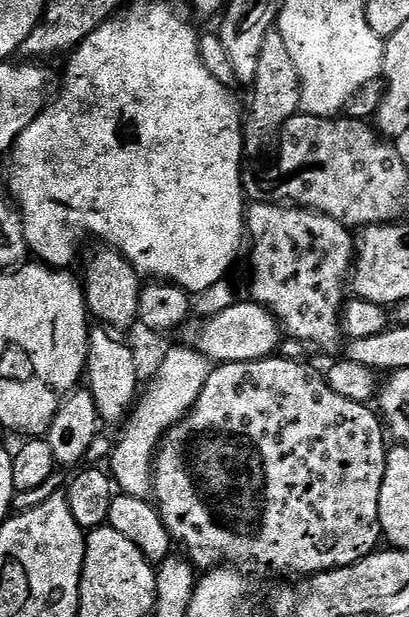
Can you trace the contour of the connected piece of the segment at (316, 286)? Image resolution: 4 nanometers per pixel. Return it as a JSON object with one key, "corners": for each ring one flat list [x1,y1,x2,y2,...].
{"corners":[[252,203,247,206,246,209,246,233,247,236,250,238,250,245,252,241,252,293,250,293,251,300,255,301,257,305,261,305,263,309,268,309,275,315,277,321,280,323,281,330,291,340,299,341,303,343,305,346,311,347,311,345,317,345,320,349,336,349,340,345,340,337,342,338,342,314,344,312,344,306,346,304,346,296,344,297,344,289,346,293,346,286,349,284,350,281,350,274,353,272,354,269,354,258,356,255,356,247,354,244,354,233,349,226,343,225,342,223,338,223,334,219,330,219,326,215,322,215,321,213,315,213,312,209,302,209,299,208,291,203,285,203,282,205,269,205,267,203]]}

